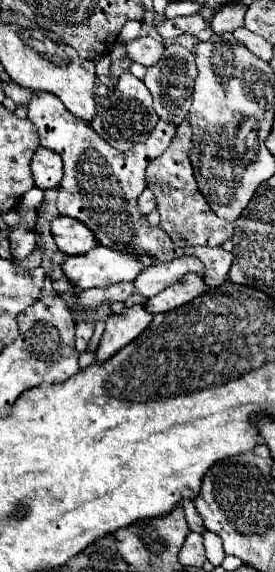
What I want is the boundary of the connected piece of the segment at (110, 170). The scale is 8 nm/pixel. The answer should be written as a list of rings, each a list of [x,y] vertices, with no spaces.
[[[33,92],[27,118],[37,128],[39,146],[55,150],[63,158],[63,180],[59,184],[57,198],[59,214],[83,222],[93,232],[99,246],[149,256],[151,264],[171,262],[173,258],[181,256],[195,256],[205,266],[203,278],[207,288],[217,288],[227,280],[227,272],[233,260],[231,252],[223,250],[221,246],[177,248],[169,240],[169,234],[159,226],[151,226],[147,222],[147,216],[137,206],[139,194],[147,188],[145,182],[147,164],[167,150],[177,132],[171,124],[157,122],[157,128],[149,134],[147,142],[137,144],[137,148],[133,146],[127,152],[117,152],[113,146],[105,144],[105,140],[101,140],[87,122],[67,112],[61,100],[57,100],[57,96],[49,96],[49,92]]]

